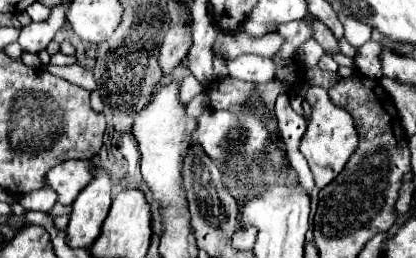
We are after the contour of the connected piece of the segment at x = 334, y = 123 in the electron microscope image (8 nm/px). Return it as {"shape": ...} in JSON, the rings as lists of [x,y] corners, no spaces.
{"shape":[[[311,86],[305,94],[305,100],[311,104],[313,112],[311,112],[307,130],[301,138],[299,150],[309,162],[309,168],[315,178],[315,186],[325,188],[329,182],[333,182],[333,178],[337,178],[337,174],[345,168],[351,154],[357,150],[357,132],[355,132],[353,118],[349,116],[349,112],[333,106],[325,88]]]}

